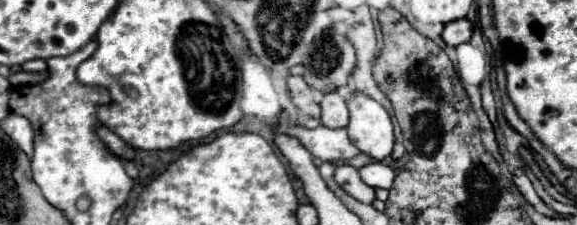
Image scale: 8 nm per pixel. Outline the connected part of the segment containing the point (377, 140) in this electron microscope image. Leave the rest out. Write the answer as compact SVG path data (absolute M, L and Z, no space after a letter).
M357 92L355 98L347 100L349 108L349 140L375 160L391 156L393 150L393 124L387 110L371 96Z

